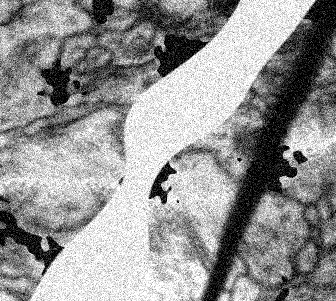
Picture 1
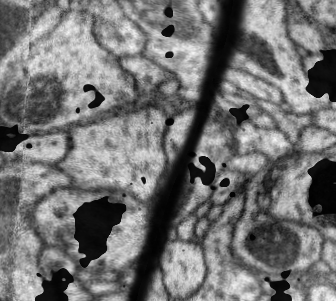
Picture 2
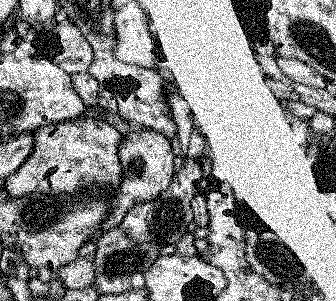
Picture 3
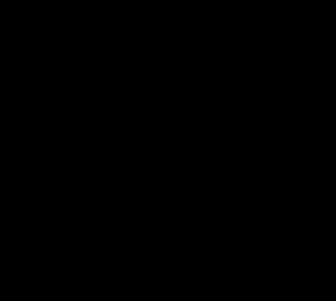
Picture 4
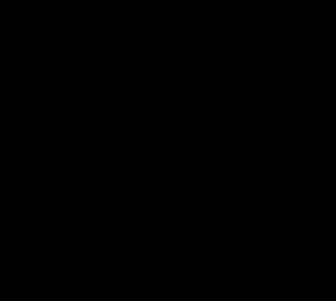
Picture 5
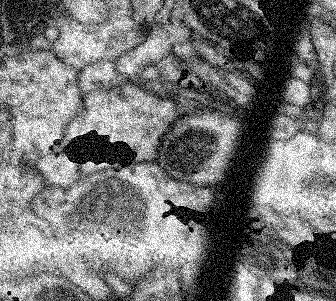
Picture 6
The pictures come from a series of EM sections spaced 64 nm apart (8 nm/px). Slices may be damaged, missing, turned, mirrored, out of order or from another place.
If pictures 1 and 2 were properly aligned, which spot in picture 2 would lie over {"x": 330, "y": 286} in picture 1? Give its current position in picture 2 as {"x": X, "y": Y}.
{"x": 17, "y": 281}

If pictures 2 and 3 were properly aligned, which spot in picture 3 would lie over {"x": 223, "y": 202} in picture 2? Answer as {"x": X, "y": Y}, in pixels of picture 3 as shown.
{"x": 211, "y": 220}

